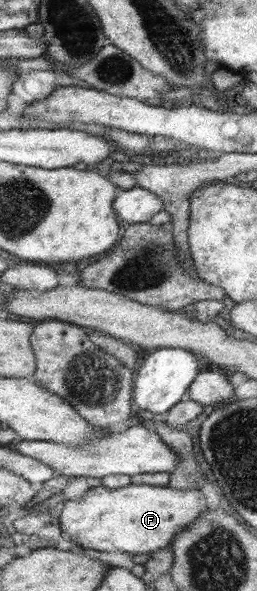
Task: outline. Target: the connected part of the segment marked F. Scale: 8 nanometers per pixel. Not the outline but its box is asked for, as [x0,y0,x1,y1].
[56,484,205,556]

